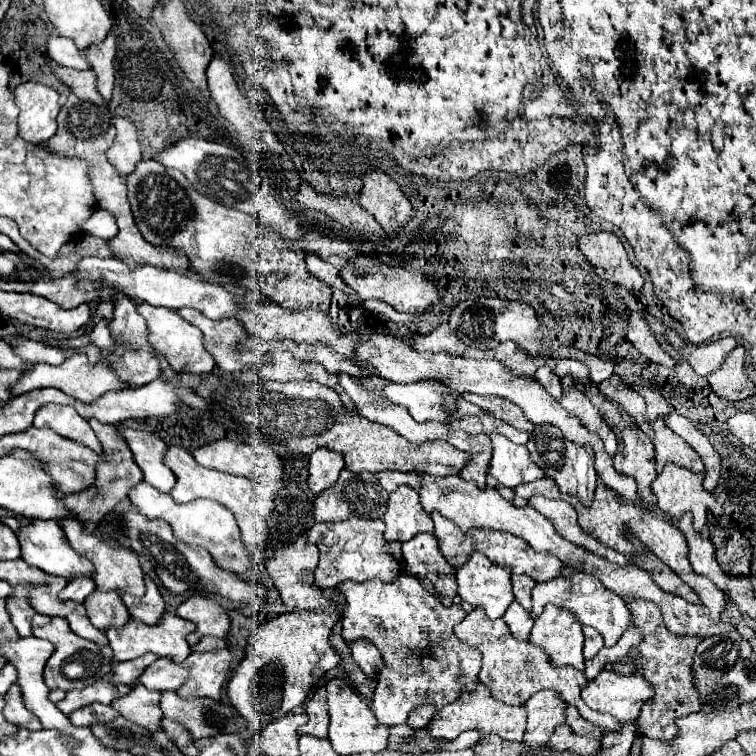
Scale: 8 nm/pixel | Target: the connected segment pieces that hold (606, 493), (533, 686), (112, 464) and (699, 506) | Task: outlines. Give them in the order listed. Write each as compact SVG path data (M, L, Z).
M549 477L537 479L537 481L533 481L533 483L518 485L515 487L514 492L517 497L524 499L535 497L535 495L543 495L543 497L549 497L549 499L565 499L565 501L569 501L569 503L577 509L577 513L579 513L579 525L583 527L583 531L591 533L591 535L597 537L601 543L605 543L607 547L613 547L613 549L617 549L617 551L623 553L623 555L635 553L637 547L635 547L633 541L627 537L627 531L631 531L631 535L635 535L649 553L657 555L665 565L669 565L669 567L671 567L689 587L693 587L697 593L699 593L699 591L719 591L719 589L713 587L713 583L711 583L709 579L697 575L697 573L691 569L689 559L687 559L687 541L685 541L683 533L681 533L677 527L673 527L671 523L667 523L667 519L663 519L663 517L659 517L659 515L655 517L653 513L647 513L647 511L637 509L633 503L629 503L629 501L623 499L623 497L619 497L615 491L611 491L609 487L605 487L601 481L599 481L599 485L597 485L597 493L595 493L595 499L593 499L591 507L583 507L579 499L569 497L569 495L563 495L563 493L559 491L557 483L553 483L553 479L549 479Z
M474 608L461 623L455 626L454 632L459 637L459 641L469 643L481 651L483 665L479 671L479 681L491 689L491 695L495 699L509 703L509 705L523 705L523 703L527 703L527 699L533 693L537 693L541 689L553 689L567 705L575 705L579 709L579 713L585 719L589 719L591 723L605 727L607 731L617 731L621 727L621 723L617 719L613 719L611 715L593 711L583 703L581 689L587 685L587 677L581 671L573 669L573 667L553 667L553 663L549 663L549 655L545 655L545 651L541 651L541 647L537 647L529 641L515 639L503 619L491 621L491 619L487 619L484 609Z
M89 419L89 425L93 427L95 435L99 437L101 445L103 445L103 457L105 461L97 465L97 485L93 489L87 489L87 491L81 491L81 493L69 493L65 497L65 505L77 513L77 517L85 523L85 531L93 531L97 527L97 523L107 515L111 513L117 503L121 503L127 493L143 479L143 473L141 469L137 467L137 463L133 461L133 455L125 443L125 439L113 429L113 425L103 425L99 423L97 419Z
M667 463L667 471L661 471L657 475L657 479L651 483L651 491L655 493L657 497L657 507L673 517L677 515L683 515L685 511L689 511L693 515L693 523L695 523L695 529L701 531L703 525L705 525L705 513L710 511L716 517L722 517L724 514L723 508L716 501L713 493L705 491L703 487L703 473L691 473L691 471L685 471L681 467L677 467L675 463Z

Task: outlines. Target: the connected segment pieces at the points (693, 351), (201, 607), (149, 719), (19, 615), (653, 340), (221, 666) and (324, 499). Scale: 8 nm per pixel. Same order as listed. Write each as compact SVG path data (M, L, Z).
M667 329L667 339L681 353L681 357L691 363L695 373L701 377L709 377L713 371L719 371L721 361L725 361L729 351L737 347L735 337L725 337L707 345L693 345L685 341L675 329Z
M191 595L187 601L183 601L177 607L177 615L181 619L189 619L197 625L193 633L187 635L187 643L193 647L203 635L215 635L215 637L225 637L229 631L229 617L225 609L207 597L201 595Z
M135 685L129 695L113 701L111 707L115 707L125 719L129 719L153 733L153 731L161 729L159 723L163 719L159 699L161 699L161 691L149 691L147 687Z
M15 585L13 597L7 597L7 611L13 619L13 625L22 637L32 636L32 620L37 619L37 625L49 623L49 617L37 613L29 605L28 593L31 585Z
M637 311L637 313L633 313L629 317L627 339L635 345L635 349L641 355L645 355L647 359L651 359L653 363L659 363L663 367L673 367L675 365L675 359L661 349L655 331L651 329L649 321L645 319L645 311Z
M203 651L191 653L185 659L189 667L189 679L177 691L179 697L211 697L221 699L223 689L229 681L229 667L231 667L231 651Z
M343 469L339 479L329 489L325 489L321 495L317 495L313 513L317 521L343 521L349 515L375 519L375 517L383 517L387 497L389 493L377 483L373 473L353 473L353 471Z

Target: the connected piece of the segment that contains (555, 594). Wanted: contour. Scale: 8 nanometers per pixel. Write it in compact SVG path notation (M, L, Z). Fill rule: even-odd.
M583 571L573 575L573 577L567 577L567 579L565 577L555 577L551 581L537 583L533 587L533 611L531 611L531 617L535 619L537 615L541 615L543 607L547 603L569 609L569 611L573 611L577 615L581 625L595 627L603 635L607 647L613 647L619 641L619 637L623 635L623 631L627 629L627 625L631 621L631 613L629 613L625 601L619 595L613 595L613 591L609 591L595 575L585 575Z

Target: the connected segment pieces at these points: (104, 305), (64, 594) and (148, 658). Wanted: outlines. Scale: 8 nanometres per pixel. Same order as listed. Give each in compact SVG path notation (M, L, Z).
M101 301L97 307L97 313L93 317L93 323L101 321L101 319L111 319L113 317L113 301Z
M69 579L66 587L60 592L59 599L83 603L94 589L95 583L91 579Z
M145 653L143 657L133 659L133 661L123 661L123 663L113 661L113 683L133 685L153 661L155 661L153 653Z

